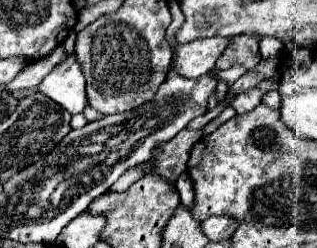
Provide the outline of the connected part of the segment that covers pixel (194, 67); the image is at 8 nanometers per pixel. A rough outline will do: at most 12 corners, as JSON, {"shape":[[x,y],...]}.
{"shape":[[201,38],[177,48],[177,70],[199,78],[215,68],[231,38]]}

